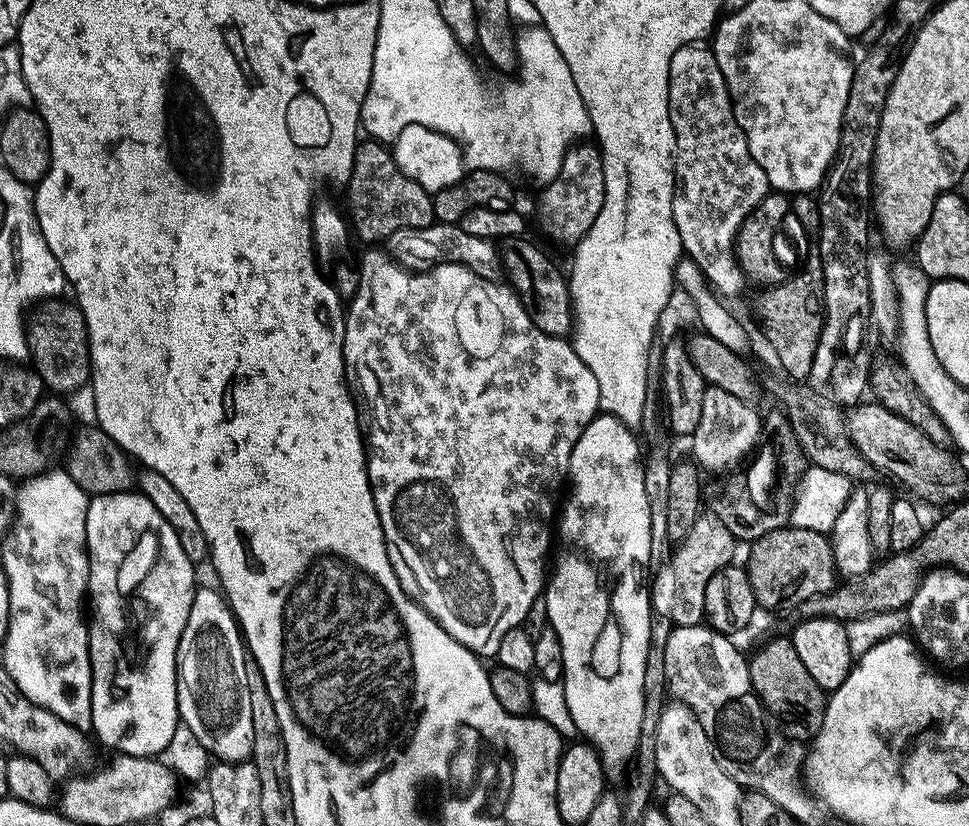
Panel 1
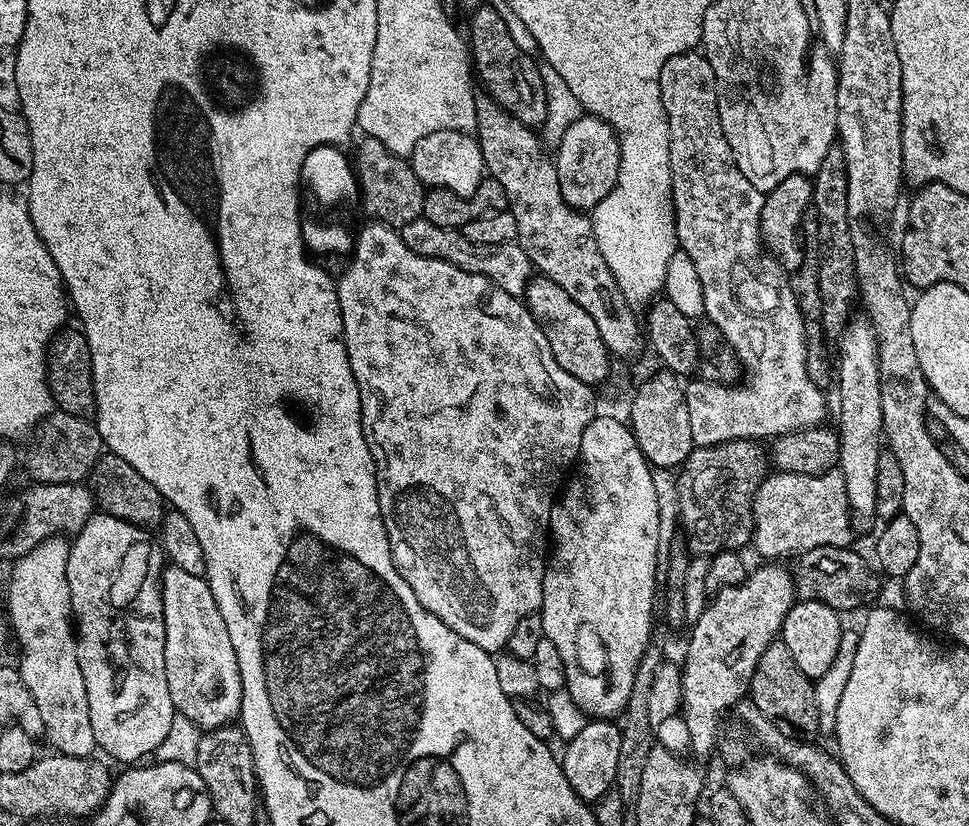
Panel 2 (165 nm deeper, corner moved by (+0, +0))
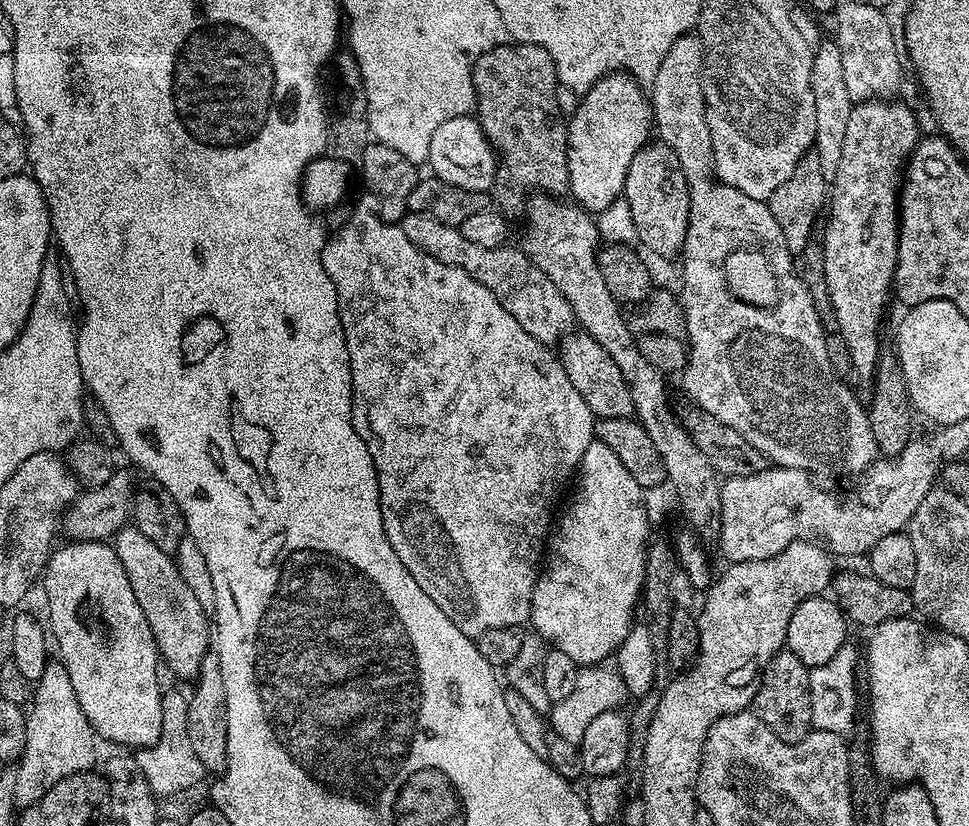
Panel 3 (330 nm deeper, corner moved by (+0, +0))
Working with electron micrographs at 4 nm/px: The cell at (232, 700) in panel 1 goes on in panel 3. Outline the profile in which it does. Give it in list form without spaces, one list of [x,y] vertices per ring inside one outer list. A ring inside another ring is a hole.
[[[125,526],[114,537],[116,549],[115,563],[126,570],[126,578],[130,578],[130,586],[138,598],[138,606],[142,606],[142,614],[146,614],[146,622],[153,631],[156,648],[160,652],[161,661],[176,676],[191,681],[200,673],[204,655],[210,651],[208,644],[209,613],[194,598],[190,586],[182,582],[182,574],[178,574],[175,559],[169,553],[158,550],[146,534],[139,532],[134,526]]]

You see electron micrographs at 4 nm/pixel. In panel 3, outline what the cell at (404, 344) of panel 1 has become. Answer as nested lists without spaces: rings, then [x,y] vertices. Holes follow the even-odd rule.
[[[364,194],[364,197],[357,202],[356,209],[352,212],[352,217],[345,222],[344,229],[333,240],[331,237],[325,243],[322,262],[330,282],[334,282],[334,290],[338,294],[340,321],[342,322],[342,330],[346,338],[346,350],[350,354],[352,425],[356,433],[362,438],[362,442],[366,442],[366,450],[370,450],[372,461],[376,467],[380,506],[383,510],[382,522],[386,530],[386,538],[390,538],[390,546],[394,546],[394,554],[398,554],[398,558],[402,558],[402,566],[406,566],[406,570],[410,570],[414,582],[418,582],[418,586],[422,586],[422,590],[426,590],[426,594],[430,594],[430,602],[434,602],[434,606],[438,606],[438,610],[442,610],[442,614],[446,614],[446,618],[450,618],[450,622],[454,622],[454,626],[458,626],[458,630],[462,630],[462,634],[475,638],[486,630],[520,628],[524,624],[527,625],[529,623],[532,615],[534,586],[536,585],[538,569],[542,564],[542,557],[546,552],[546,541],[550,536],[548,504],[555,502],[556,495],[560,492],[560,487],[571,476],[573,479],[574,473],[579,469],[582,454],[586,454],[586,446],[590,446],[590,442],[594,439],[594,417],[592,411],[590,406],[586,406],[586,398],[582,398],[582,394],[578,394],[578,390],[574,390],[574,382],[570,382],[570,378],[566,378],[566,370],[560,365],[557,353],[549,345],[538,342],[538,338],[533,338],[531,334],[526,334],[526,330],[522,330],[522,326],[518,326],[518,322],[514,322],[514,318],[506,311],[506,306],[502,306],[502,302],[498,302],[498,298],[494,298],[494,294],[490,290],[486,290],[486,286],[482,286],[482,282],[470,278],[470,274],[466,274],[466,270],[462,270],[458,266],[450,266],[449,264],[438,262],[438,258],[418,250],[418,246],[414,246],[414,242],[410,242],[410,238],[406,238],[406,234],[402,234],[399,224],[387,224],[376,213],[377,210],[378,202],[371,194]]]

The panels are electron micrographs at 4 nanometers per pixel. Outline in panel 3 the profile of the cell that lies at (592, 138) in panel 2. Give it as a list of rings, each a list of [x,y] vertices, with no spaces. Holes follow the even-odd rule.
[[[610,72],[589,92],[579,97],[576,111],[568,120],[568,192],[585,212],[598,214],[624,194],[624,183],[630,162],[641,147],[649,143],[648,131],[654,128],[652,105],[645,89],[627,72]]]

